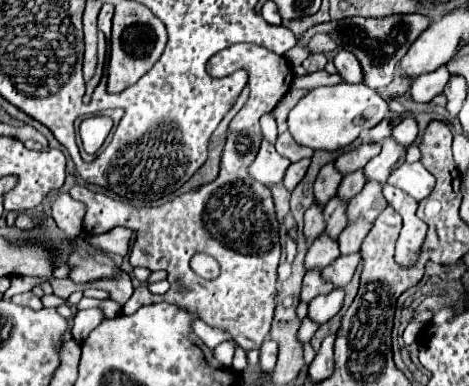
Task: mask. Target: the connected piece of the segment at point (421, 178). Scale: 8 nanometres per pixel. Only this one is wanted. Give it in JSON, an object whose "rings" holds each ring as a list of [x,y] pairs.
{"rings":[[[415,162],[415,164],[401,164],[399,168],[395,168],[389,176],[389,184],[405,190],[415,200],[423,200],[433,190],[435,178],[421,162]]]}

